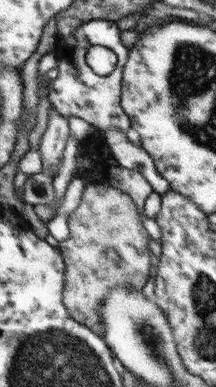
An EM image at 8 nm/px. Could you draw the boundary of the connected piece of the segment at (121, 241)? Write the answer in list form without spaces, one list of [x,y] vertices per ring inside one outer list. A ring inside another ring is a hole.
[[[99,177],[93,183],[86,183],[81,201],[77,205],[77,209],[69,215],[67,223],[70,229],[69,237],[58,243],[59,251],[63,254],[66,264],[66,306],[73,317],[83,322],[83,325],[97,327],[99,318],[101,318],[101,304],[103,304],[103,298],[107,296],[109,288],[125,286],[125,288],[141,290],[147,283],[151,260],[153,259],[153,257],[149,257],[149,235],[143,229],[143,215],[141,215],[138,206],[135,205],[135,201],[127,193],[115,189],[115,186],[109,185]],[[107,249],[120,255],[119,260],[114,262],[105,256],[104,253],[107,253]]]

